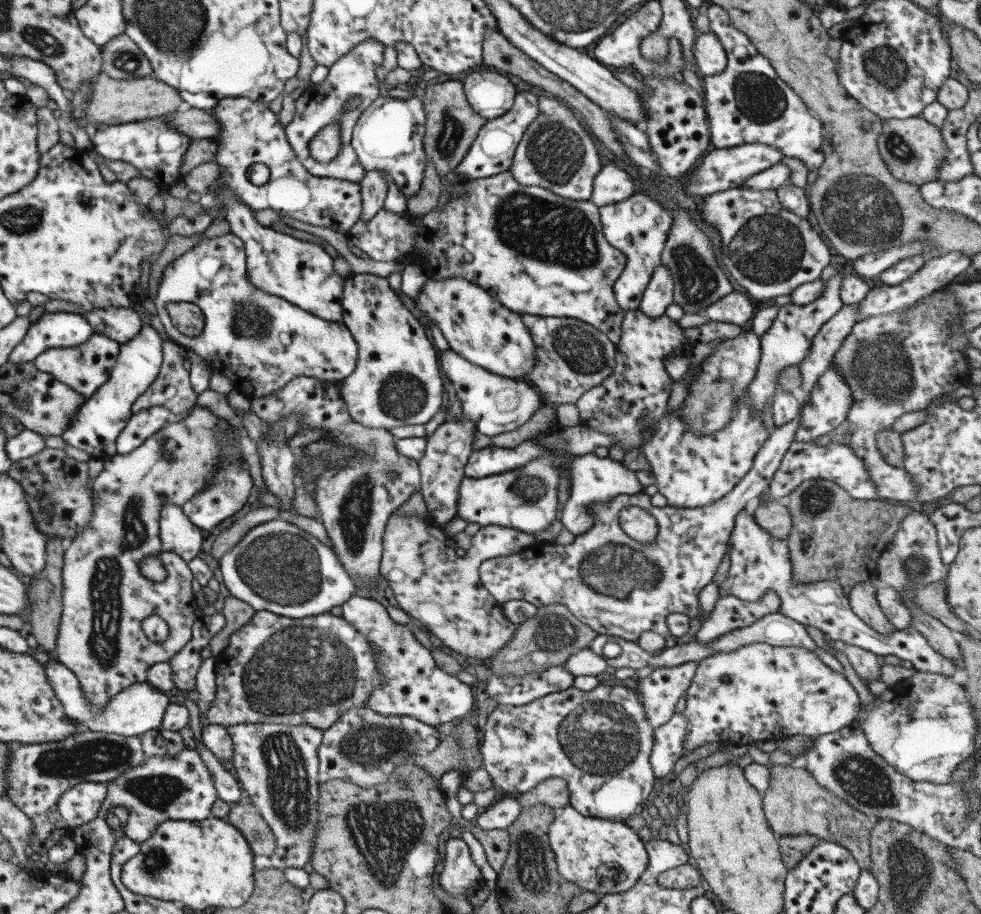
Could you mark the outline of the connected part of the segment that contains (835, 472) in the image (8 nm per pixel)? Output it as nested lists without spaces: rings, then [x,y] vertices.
[[[793,438],[787,452],[783,454],[781,464],[777,466],[767,490],[757,496],[759,506],[765,502],[765,498],[767,498],[767,502],[787,500],[787,496],[805,480],[835,482],[839,488],[843,488],[855,500],[875,500],[877,498],[877,490],[873,488],[873,482],[869,480],[869,474],[867,474],[863,462],[853,454],[853,450],[849,446],[833,444],[833,442],[829,442],[827,446],[817,446],[813,440],[795,440]]]

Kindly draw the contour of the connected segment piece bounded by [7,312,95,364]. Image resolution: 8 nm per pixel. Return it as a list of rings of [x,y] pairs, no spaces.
[[[55,312],[43,314],[35,324],[29,326],[27,334],[9,352],[9,360],[13,364],[33,362],[41,352],[49,348],[73,348],[85,344],[95,336],[91,322],[81,314],[71,312]]]

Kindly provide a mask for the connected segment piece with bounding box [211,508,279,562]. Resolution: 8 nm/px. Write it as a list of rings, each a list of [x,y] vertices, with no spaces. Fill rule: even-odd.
[[[257,508],[257,510],[247,512],[245,516],[241,516],[229,528],[221,530],[215,536],[215,540],[211,544],[211,558],[219,562],[223,558],[223,554],[229,552],[251,528],[255,528],[267,520],[275,520],[277,516],[279,516],[279,510],[275,510],[275,508]]]

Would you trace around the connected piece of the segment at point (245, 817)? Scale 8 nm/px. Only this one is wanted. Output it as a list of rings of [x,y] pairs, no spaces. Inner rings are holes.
[[[245,800],[233,804],[225,820],[243,834],[243,840],[247,840],[253,856],[273,856],[275,836],[253,804]]]

